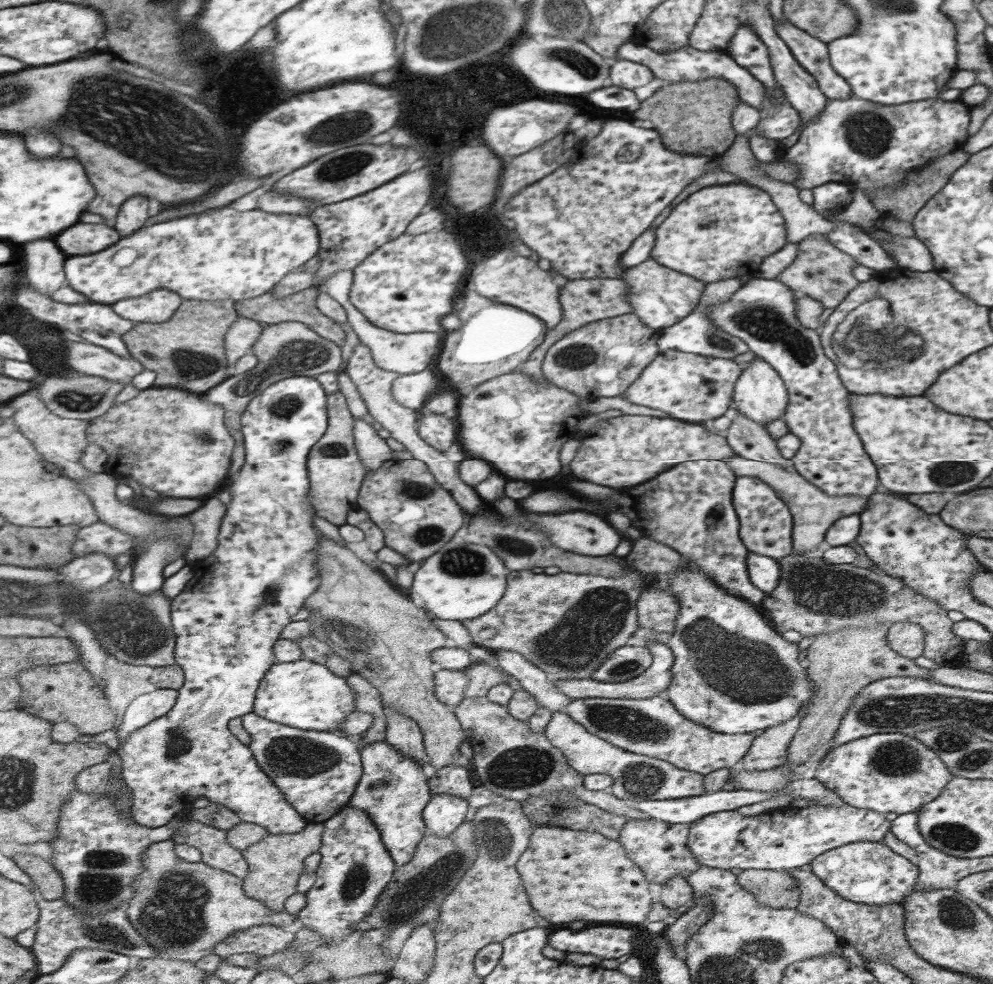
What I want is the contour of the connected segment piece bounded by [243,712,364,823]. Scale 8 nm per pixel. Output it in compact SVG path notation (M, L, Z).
M255 712L243 716L243 722L247 732L251 733L253 742L250 748L259 766L309 822L325 823L349 806L364 775L362 751L358 743L346 734L301 730L267 720Z

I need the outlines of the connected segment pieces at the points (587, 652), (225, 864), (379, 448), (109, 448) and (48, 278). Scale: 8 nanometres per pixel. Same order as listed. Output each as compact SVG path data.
M643 536L631 546L625 560L628 565L627 574L617 578L567 572L547 576L544 573L532 574L529 570L512 571L506 593L497 606L485 615L460 623L467 629L474 645L485 648L488 652L512 650L523 656L526 662L545 672L553 682L589 679L616 648L629 644L632 634L638 630L637 600L643 592L642 577L652 573L660 577L673 574L679 567L689 564L675 549Z
M189 813L172 839L176 844L188 844L202 852L202 861L213 868L230 872L244 879L249 874L249 864L240 850L228 841L228 832L204 822L199 822Z
M356 419L355 442L358 444L359 456L369 473L378 470L384 461L393 458L393 449L387 439L381 438L373 426L361 419Z
M153 386L140 391L135 400L113 406L107 414L90 420L87 438L91 445L98 444L109 455L107 473L135 478L141 486L175 498L199 498L215 492L231 470L231 456L236 447L236 440L226 425L226 410L218 404L205 402L202 393L177 387Z
M35 240L25 244L26 266L25 275L29 286L37 289L41 294L49 295L57 292L65 284L65 254L59 248L33 248L33 246L55 246L51 240Z

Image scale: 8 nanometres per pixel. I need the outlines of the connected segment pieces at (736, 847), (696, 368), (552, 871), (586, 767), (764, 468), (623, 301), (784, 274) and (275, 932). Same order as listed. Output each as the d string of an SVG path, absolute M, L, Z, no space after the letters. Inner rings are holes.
M843 805L841 808L834 806L807 806L791 812L787 816L771 814L767 818L761 813L754 816L743 816L736 811L715 812L703 816L699 820L688 824L688 837L686 845L688 851L697 859L700 865L731 870L789 870L799 868L803 864L810 864L822 852L847 843L877 842L881 841L887 832L890 832L890 822L884 819L884 813L878 813L864 808L855 808Z
M678 350L658 353L653 362L620 395L627 402L665 412L675 420L700 423L717 419L731 407L733 388L748 363L699 356Z
M558 826L535 827L529 846L517 862L534 911L549 923L562 926L575 920L601 922L601 925L643 922L652 907L646 878L641 874L642 869L626 856L621 845L597 832Z
M552 712L545 725L544 734L555 748L566 757L567 764L582 775L608 774L612 778L612 792L623 800L669 800L687 798L705 793L702 787L704 775L677 768L665 760L643 756L609 744L602 737L587 732L564 712Z
M734 454L733 458L726 458L725 463L737 476L752 476L770 486L774 493L785 503L792 516L791 548L793 554L807 554L812 552L824 539L828 526L842 516L859 514L870 496L829 496L821 492L816 486L807 482L802 476L794 472L785 471L785 467L761 461L747 460Z
M622 278L567 280L563 285L562 294L560 294L560 300L563 304L563 319L555 327L546 329L542 344L530 355L530 358L526 360L526 364L519 368L519 372L531 375L534 381L545 379L542 376L541 364L546 350L562 336L584 324L632 312L632 306L628 303L626 294L628 294L628 284Z
M801 241L796 244L797 254L795 254L793 262L787 268L784 268L776 276L776 279L787 285L796 294L805 294L809 298L820 302L823 308L837 307L850 292L850 290L837 290L837 266L841 268L841 274L851 274L854 268L859 265L858 262L843 251L839 251L837 258L831 258L829 254L823 254L823 252L819 252L817 256L813 254L813 258L807 258L811 254L803 252L799 248L799 244L801 244Z
M261 925L233 931L215 948L214 954L226 958L233 954L257 953L259 956L271 956L283 952L295 942L295 933L285 932L277 925Z

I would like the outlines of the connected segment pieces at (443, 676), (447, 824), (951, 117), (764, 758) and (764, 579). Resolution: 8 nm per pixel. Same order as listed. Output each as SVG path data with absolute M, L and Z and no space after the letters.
M437 668L435 688L438 699L452 707L461 704L466 697L467 680L465 671Z
M434 794L424 816L429 833L445 838L455 833L467 818L468 800L454 794Z
M851 97L845 100L825 100L822 114L810 120L799 132L797 142L783 149L782 158L796 168L796 179L792 185L798 190L813 190L827 182L848 185L851 189L894 188L908 172L926 166L932 158L938 158L956 148L962 148L968 138L971 112L969 106L959 100L921 100L891 107Z
M798 713L794 716L794 718L788 720L788 722L778 724L778 726L765 728L763 733L756 736L752 741L751 746L746 752L744 759L742 759L741 766L748 771L764 771L782 766L782 764L786 762L786 755L788 752L790 740L793 738L794 732L798 730L800 716L801 714Z
M751 552L747 556L747 573L750 584L767 594L778 586L782 568L777 560Z

